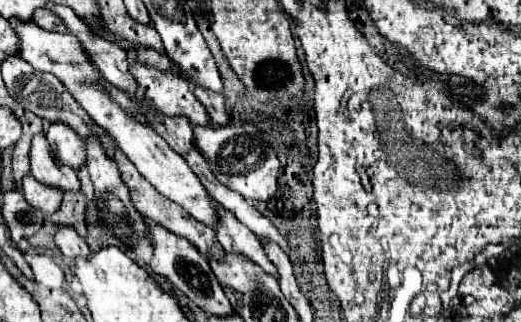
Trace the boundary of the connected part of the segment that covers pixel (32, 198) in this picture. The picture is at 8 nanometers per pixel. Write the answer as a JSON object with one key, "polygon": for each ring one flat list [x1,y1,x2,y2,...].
{"polygon":[[26,174,22,178,22,192,24,192,26,200,34,208,40,208,46,216,50,216,52,212,58,210,58,206,62,202,62,196,64,196,60,192,60,188,52,188,48,184,42,184,32,174]]}

